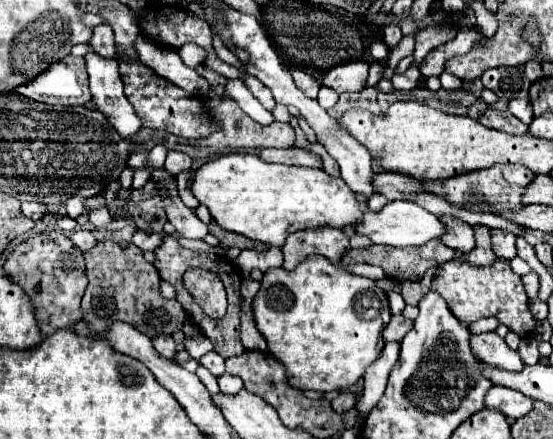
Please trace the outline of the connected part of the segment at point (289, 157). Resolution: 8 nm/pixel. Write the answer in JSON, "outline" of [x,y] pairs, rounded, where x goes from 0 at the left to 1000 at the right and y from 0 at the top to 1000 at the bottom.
{"outline":[[[474,339],[467,349],[470,362],[488,371],[514,371],[514,376],[550,376],[550,380],[582,380],[575,353],[561,353],[546,339]]]}

